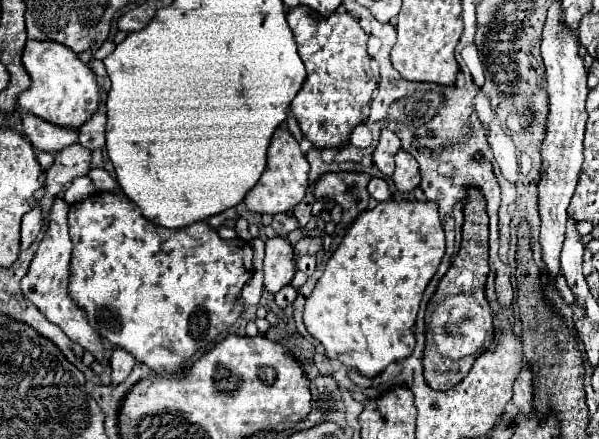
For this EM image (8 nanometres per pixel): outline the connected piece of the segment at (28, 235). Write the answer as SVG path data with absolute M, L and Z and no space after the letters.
M33 208L31 212L27 212L23 216L23 224L21 224L21 250L29 248L35 242L41 226L43 226L43 218L41 218L39 208Z

